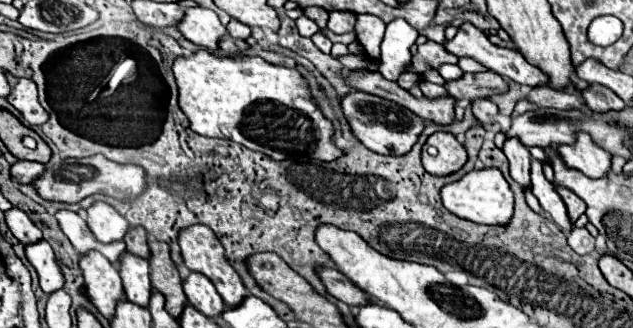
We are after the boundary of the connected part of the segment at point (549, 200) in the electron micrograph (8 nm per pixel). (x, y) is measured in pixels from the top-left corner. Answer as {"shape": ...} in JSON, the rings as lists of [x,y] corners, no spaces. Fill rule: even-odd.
{"shape":[[[532,161],[532,173],[530,175],[532,175],[532,193],[538,197],[544,211],[548,211],[552,221],[562,231],[570,231],[574,227],[574,223],[570,221],[570,217],[566,217],[566,205],[562,205],[562,199],[556,193],[556,187],[544,177],[540,161]]]}

